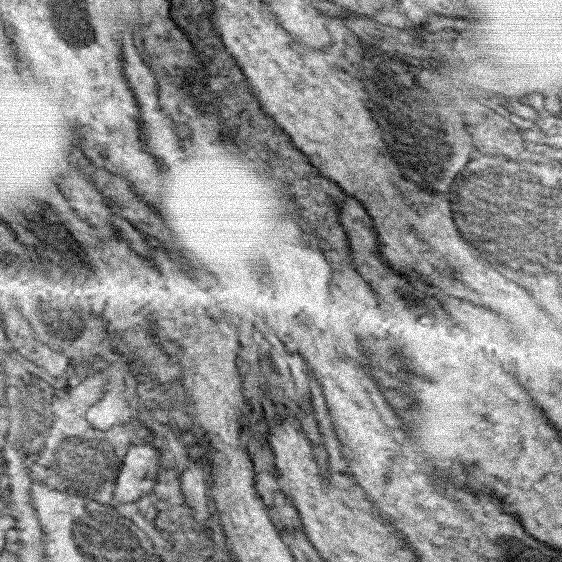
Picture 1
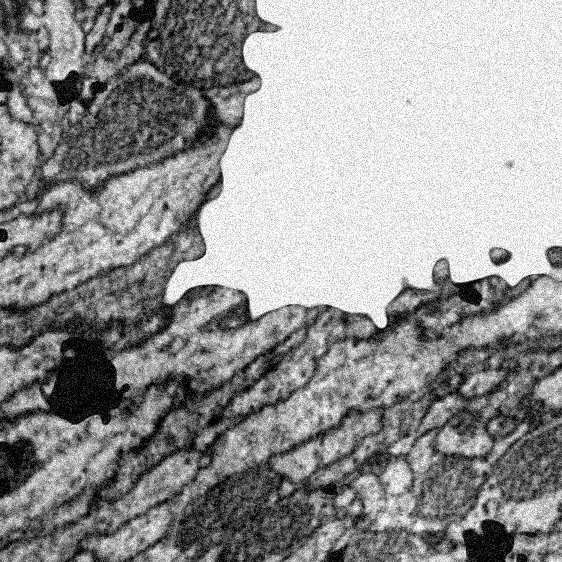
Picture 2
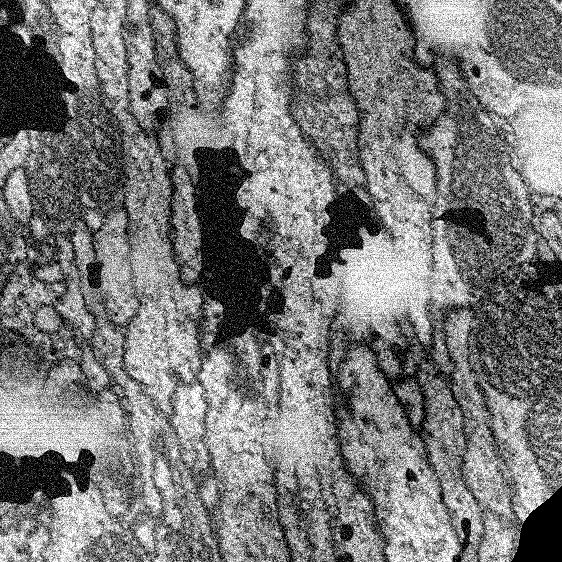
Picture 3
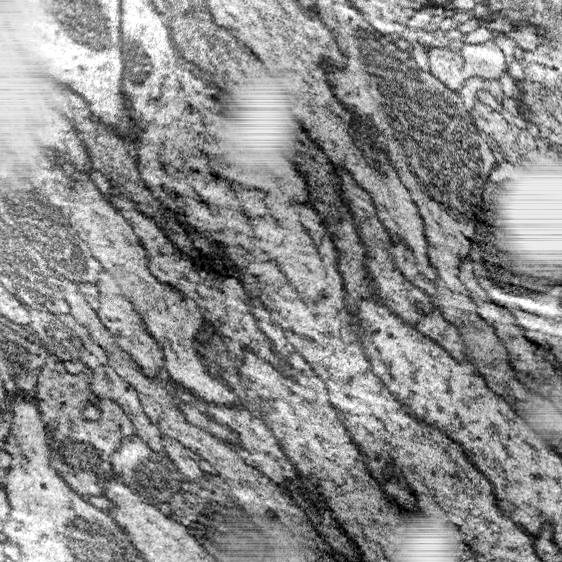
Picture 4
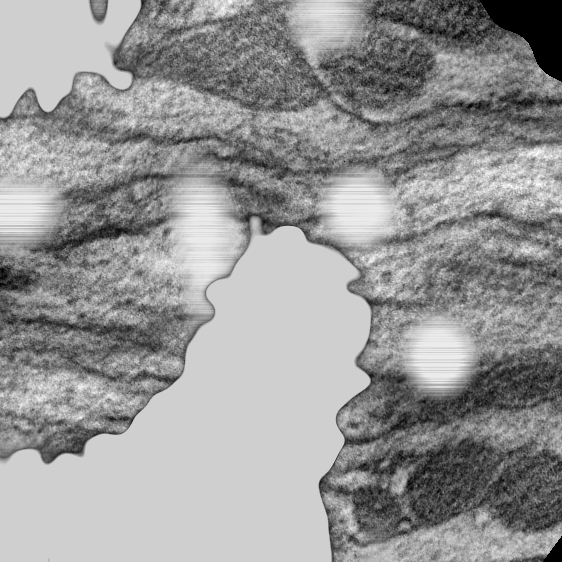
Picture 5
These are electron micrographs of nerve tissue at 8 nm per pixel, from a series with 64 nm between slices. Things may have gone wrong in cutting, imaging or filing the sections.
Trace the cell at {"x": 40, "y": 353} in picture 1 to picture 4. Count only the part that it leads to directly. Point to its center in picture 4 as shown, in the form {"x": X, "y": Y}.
{"x": 5, "y": 303}

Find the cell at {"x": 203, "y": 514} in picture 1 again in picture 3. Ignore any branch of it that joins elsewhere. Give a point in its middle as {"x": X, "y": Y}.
{"x": 109, "y": 405}

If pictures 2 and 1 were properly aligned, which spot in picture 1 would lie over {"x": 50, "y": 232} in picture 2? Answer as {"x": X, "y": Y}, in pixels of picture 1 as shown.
{"x": 286, "y": 22}

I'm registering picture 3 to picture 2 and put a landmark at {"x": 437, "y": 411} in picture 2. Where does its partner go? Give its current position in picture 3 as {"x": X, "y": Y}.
{"x": 98, "y": 379}

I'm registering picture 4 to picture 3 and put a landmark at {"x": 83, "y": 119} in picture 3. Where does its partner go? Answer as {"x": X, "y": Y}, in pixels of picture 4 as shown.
{"x": 24, "y": 219}

